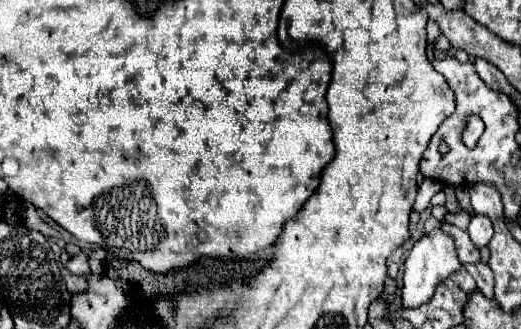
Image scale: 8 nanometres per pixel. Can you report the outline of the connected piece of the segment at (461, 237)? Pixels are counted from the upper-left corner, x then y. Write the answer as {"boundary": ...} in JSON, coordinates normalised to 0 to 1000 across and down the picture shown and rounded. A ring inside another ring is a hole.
{"boundary":[[[846,675],[846,699],[858,705],[873,729],[877,778],[881,778],[881,790],[889,802],[896,802],[896,796],[919,796],[919,760],[904,736],[904,723],[900,723],[900,711],[893,699],[885,699],[885,693],[877,693],[877,687],[862,681],[862,675]]]}

